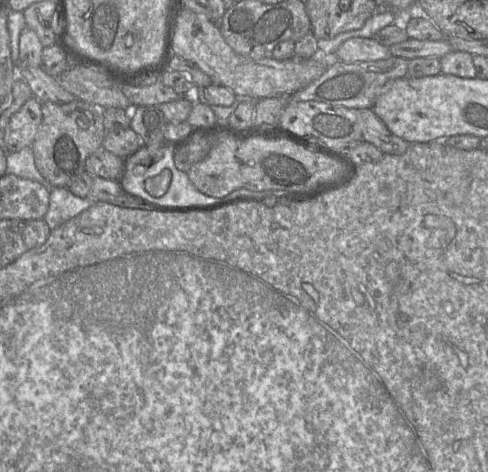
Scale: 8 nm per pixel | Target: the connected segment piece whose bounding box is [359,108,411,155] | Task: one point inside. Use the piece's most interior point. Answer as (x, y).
(375, 132)

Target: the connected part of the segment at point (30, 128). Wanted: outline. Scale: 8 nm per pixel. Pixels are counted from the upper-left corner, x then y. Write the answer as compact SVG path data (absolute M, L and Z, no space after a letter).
M32 96L9 119L7 152L17 152L26 146L32 146L41 122L41 102Z

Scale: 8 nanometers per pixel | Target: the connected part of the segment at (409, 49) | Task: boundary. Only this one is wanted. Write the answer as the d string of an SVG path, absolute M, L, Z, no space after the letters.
M446 37L438 41L409 38L391 45L389 50L393 56L407 60L419 57L438 57L441 59L447 53L454 51Z

